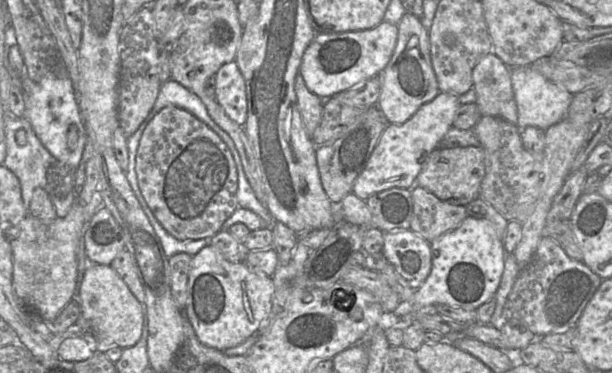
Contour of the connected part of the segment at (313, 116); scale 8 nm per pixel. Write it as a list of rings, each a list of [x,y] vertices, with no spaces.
[[[300,73],[296,76],[294,88],[303,126],[307,135],[312,139],[314,130],[321,120],[324,100],[307,88]]]

